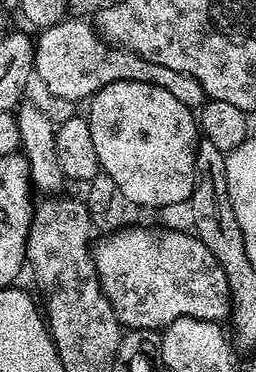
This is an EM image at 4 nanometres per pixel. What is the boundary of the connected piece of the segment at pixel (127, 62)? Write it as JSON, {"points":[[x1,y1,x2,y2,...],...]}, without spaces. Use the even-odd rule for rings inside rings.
{"points":[[81,17,65,18,43,29,34,40,33,71,54,96,64,100,89,99,115,81,136,81,156,85,172,94,187,108,196,110,206,97,201,84,189,75,148,62,128,48,108,43,91,21]]}

